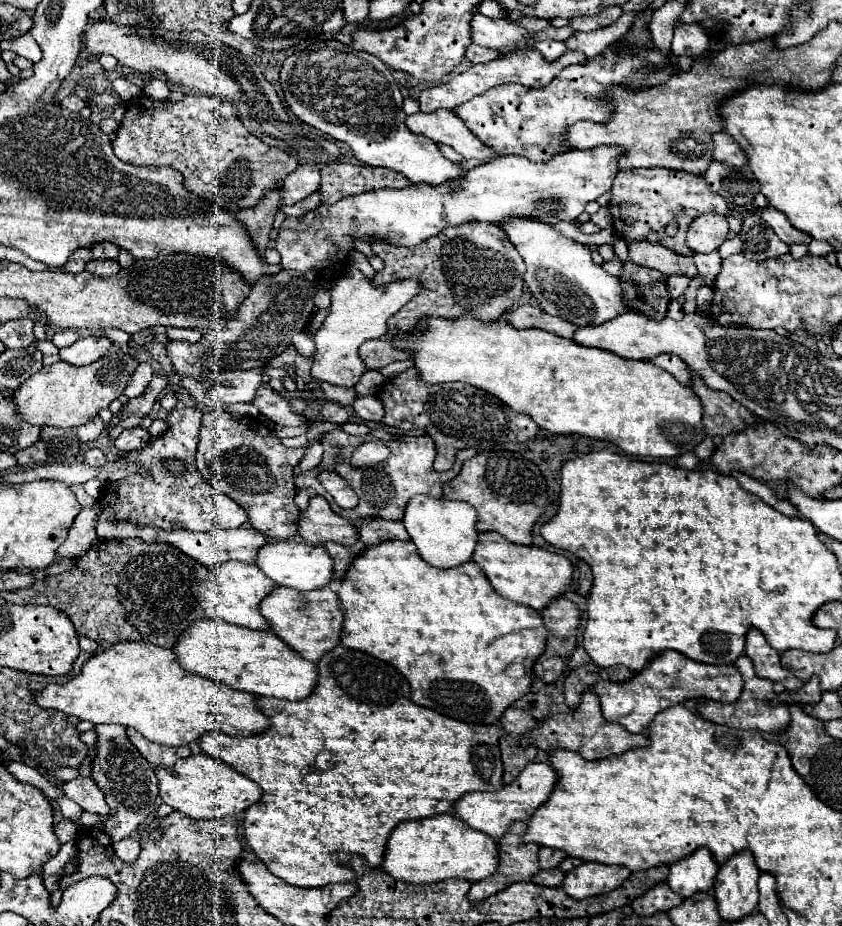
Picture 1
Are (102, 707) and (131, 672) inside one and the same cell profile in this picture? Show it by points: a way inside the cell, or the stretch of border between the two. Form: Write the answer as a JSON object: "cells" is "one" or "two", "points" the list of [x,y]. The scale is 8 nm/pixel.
{"cells":"one","points":[[112,690]]}

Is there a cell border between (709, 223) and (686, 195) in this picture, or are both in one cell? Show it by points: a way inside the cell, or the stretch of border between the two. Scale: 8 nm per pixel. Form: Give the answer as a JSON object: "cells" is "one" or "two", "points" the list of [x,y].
{"cells":"two","points":[[693,253],[693,251],[686,245],[685,240],[685,234],[689,222],[692,222],[698,215],[704,213],[715,213],[716,215],[727,216]]}

